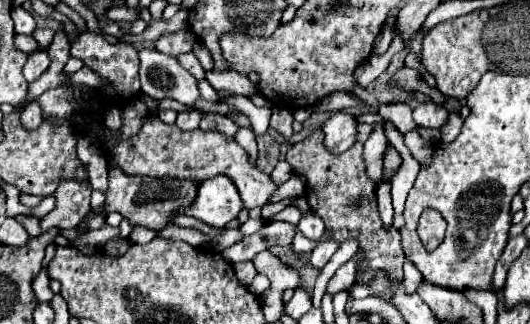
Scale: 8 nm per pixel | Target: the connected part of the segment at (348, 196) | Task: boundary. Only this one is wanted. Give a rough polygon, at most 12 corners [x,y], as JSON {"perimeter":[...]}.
{"perimeter":[[324,132],[286,152],[332,240],[356,240],[356,282],[402,280],[398,230],[384,228],[362,144],[324,150]]}

